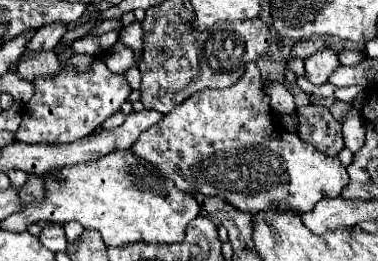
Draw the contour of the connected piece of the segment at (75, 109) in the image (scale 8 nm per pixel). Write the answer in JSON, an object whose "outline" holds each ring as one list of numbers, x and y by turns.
{"outline":[[96,58,88,70,62,68,54,76,34,78,34,96,22,110,22,122,16,138,26,144,70,144,90,136,106,118,116,114,128,100,132,88,124,74,114,74,102,58]]}

